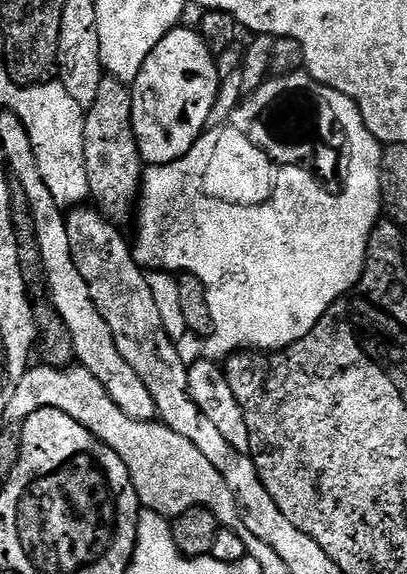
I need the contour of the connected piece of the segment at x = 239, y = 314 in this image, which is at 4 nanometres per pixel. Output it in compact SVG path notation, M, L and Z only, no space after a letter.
M307 72L287 75L283 78L283 82L278 84L281 85L266 96L263 94L264 91L258 90L248 98L242 99L237 109L229 116L229 120L223 126L209 128L183 158L170 164L146 167L141 177L139 203L135 208L137 241L134 239L131 244L133 256L142 269L160 270L170 274L188 274L199 278L199 282L203 282L207 290L207 304L213 320L213 332L193 342L197 344L183 344L183 342L177 344L177 353L183 358L186 366L196 360L224 362L234 352L242 350L272 352L302 340L317 325L319 318L323 318L325 311L361 279L365 270L370 234L383 216L381 199L383 145L380 140L373 137L371 130L367 130L358 104L345 94L339 94L339 90L320 83Z

